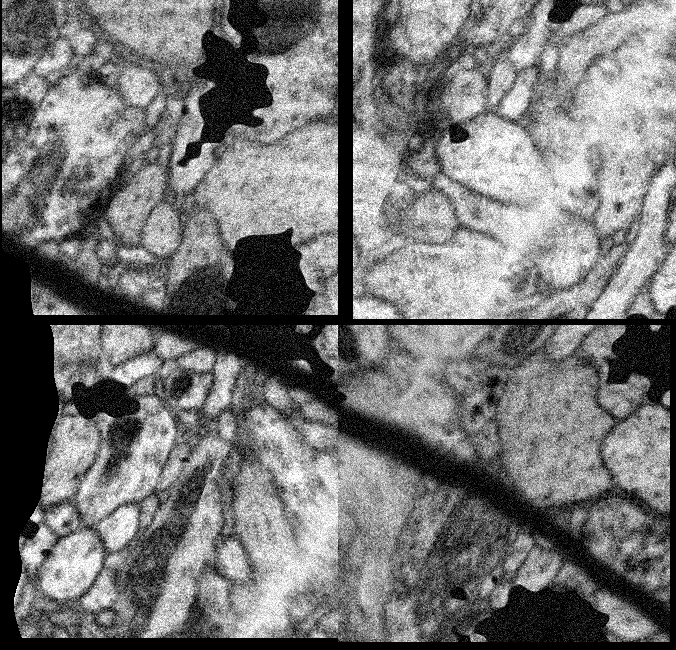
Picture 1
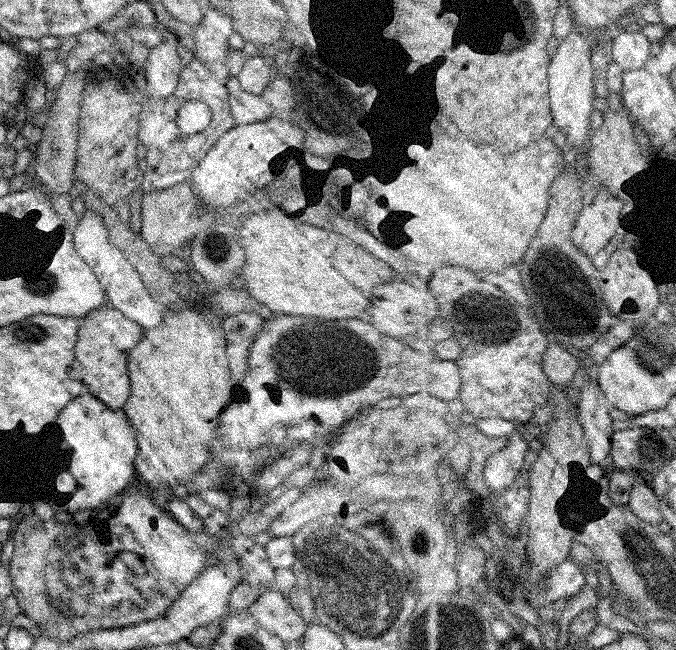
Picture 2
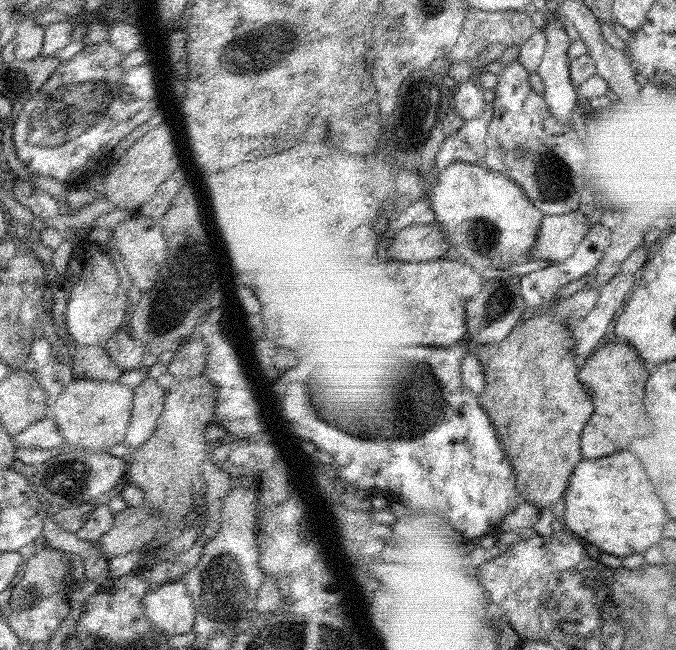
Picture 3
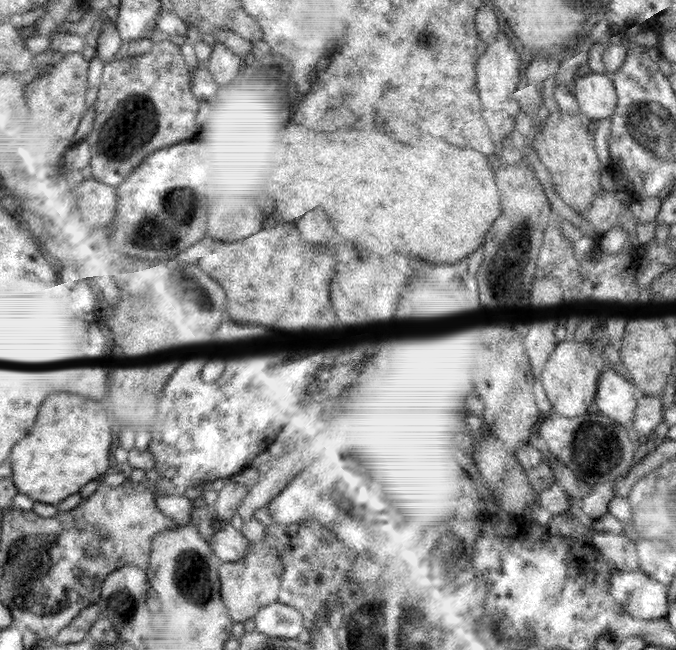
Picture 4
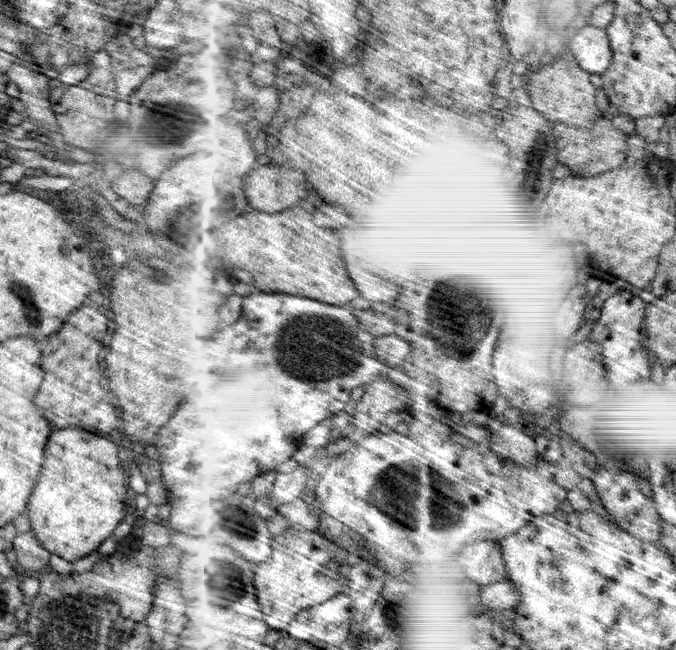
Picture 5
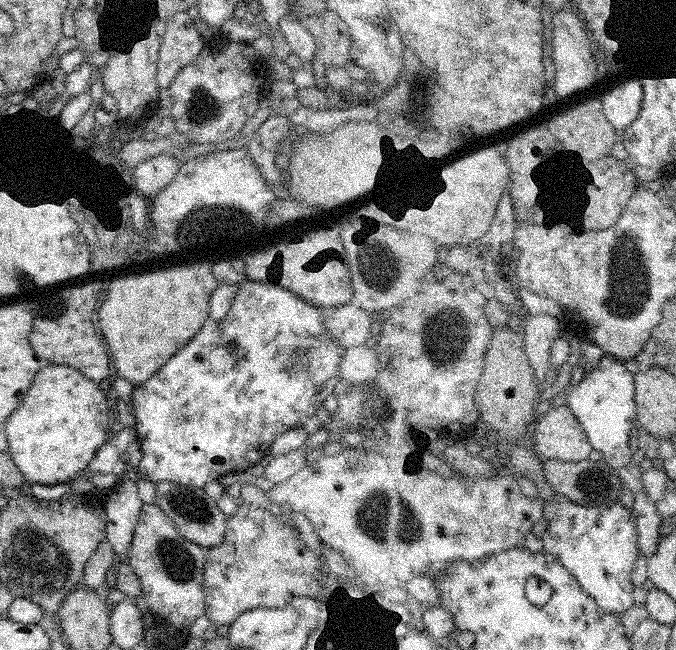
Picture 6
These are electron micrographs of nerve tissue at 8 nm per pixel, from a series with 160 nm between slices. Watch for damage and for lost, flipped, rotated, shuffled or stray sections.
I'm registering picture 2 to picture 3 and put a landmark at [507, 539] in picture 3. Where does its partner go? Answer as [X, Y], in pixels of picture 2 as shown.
[192, 507]

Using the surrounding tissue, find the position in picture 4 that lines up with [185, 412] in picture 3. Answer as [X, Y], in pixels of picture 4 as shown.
[507, 379]

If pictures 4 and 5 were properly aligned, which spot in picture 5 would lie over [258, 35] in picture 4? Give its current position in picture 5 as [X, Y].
[298, 11]

